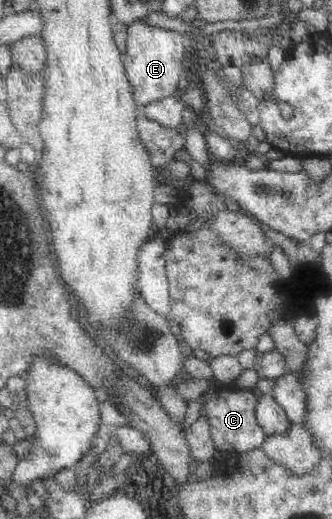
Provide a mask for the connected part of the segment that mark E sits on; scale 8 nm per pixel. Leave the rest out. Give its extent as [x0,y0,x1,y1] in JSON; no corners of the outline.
[122,20,197,107]

